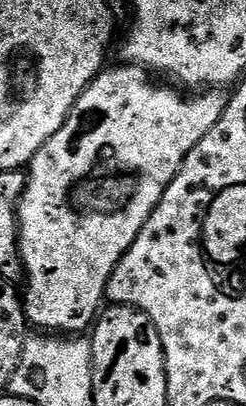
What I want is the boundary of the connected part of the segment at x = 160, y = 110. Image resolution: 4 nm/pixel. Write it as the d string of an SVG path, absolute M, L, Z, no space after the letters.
M134 65L118 66L108 66L100 71L96 79L87 86L85 93L81 93L77 105L73 105L65 125L61 125L61 129L57 129L57 133L53 137L49 137L49 141L45 141L45 145L41 145L41 149L35 154L33 161L25 171L27 187L23 191L22 199L17 204L17 238L19 251L23 255L25 284L27 283L27 295L25 291L27 321L32 328L43 333L83 333L83 330L86 332L94 324L104 306L109 277L113 273L113 269L117 269L117 265L121 261L121 257L125 257L129 245L133 245L133 241L137 241L137 233L141 233L145 221L149 221L153 209L157 209L165 189L169 189L173 177L177 177L185 157L189 157L189 153L205 137L205 133L209 133L213 129L213 125L217 125L217 121L221 121L229 102L228 96L219 89L207 89L202 93L184 93L171 85L155 87L154 81L151 80L154 78L144 68Z

